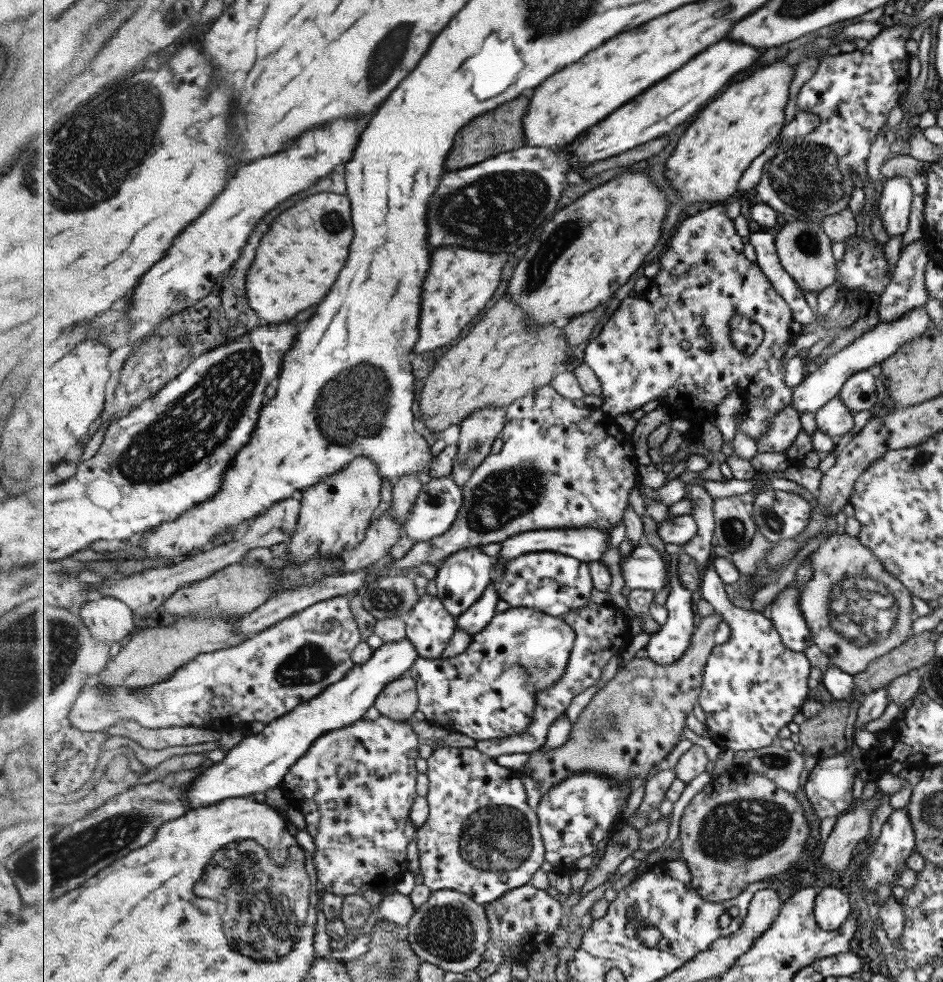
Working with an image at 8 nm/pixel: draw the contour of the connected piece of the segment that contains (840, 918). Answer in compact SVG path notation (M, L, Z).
M838 888L820 889L815 899L817 926L825 931L837 931L849 920L852 908L848 894Z

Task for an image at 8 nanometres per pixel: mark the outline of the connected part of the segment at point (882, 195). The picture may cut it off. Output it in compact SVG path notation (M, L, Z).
M894 176L879 184L879 196L875 206L876 213L880 215L883 227L890 235L890 238L898 234L904 234L908 230L912 196L912 185L904 176Z

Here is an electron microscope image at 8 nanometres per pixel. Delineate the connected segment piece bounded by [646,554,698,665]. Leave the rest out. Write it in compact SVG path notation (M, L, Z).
M674 554L672 562L672 577L671 577L671 592L666 603L667 610L669 611L668 622L662 627L658 634L651 635L651 640L646 646L648 656L662 665L670 665L680 661L682 657L686 656L686 652L693 645L695 634L697 633L696 627L696 612L694 612L694 600L692 600L692 591L688 590L682 584L680 572L678 572L679 555Z

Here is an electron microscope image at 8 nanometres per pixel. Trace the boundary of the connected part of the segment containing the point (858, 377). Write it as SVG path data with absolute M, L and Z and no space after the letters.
M872 369L859 370L850 376L838 394L854 414L874 407L877 395L878 386Z

